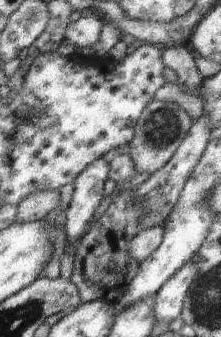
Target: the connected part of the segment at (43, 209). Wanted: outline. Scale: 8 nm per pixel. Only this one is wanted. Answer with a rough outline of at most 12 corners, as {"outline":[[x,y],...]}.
{"outline":[[59,191],[22,199],[16,223],[44,220],[60,205]]}

